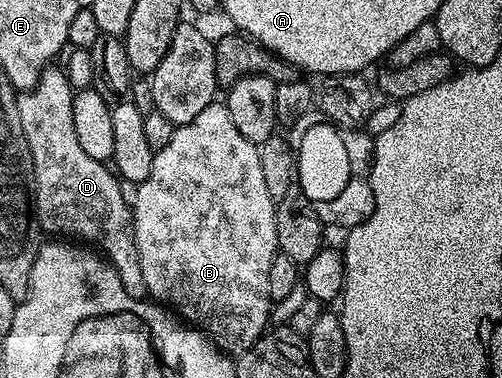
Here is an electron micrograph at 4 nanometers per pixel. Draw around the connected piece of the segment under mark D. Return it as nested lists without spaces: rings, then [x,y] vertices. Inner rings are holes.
[[[48,67],[41,79],[30,91],[20,92],[17,96],[17,115],[21,115],[21,131],[29,143],[31,161],[35,164],[33,182],[33,213],[37,225],[44,234],[54,235],[59,239],[70,239],[98,251],[121,275],[125,291],[132,295],[144,292],[141,275],[141,259],[137,255],[135,242],[135,219],[133,209],[124,202],[119,186],[120,178],[104,162],[89,159],[81,148],[77,131],[73,128],[73,99],[75,90],[71,88],[66,72],[62,68]]]

